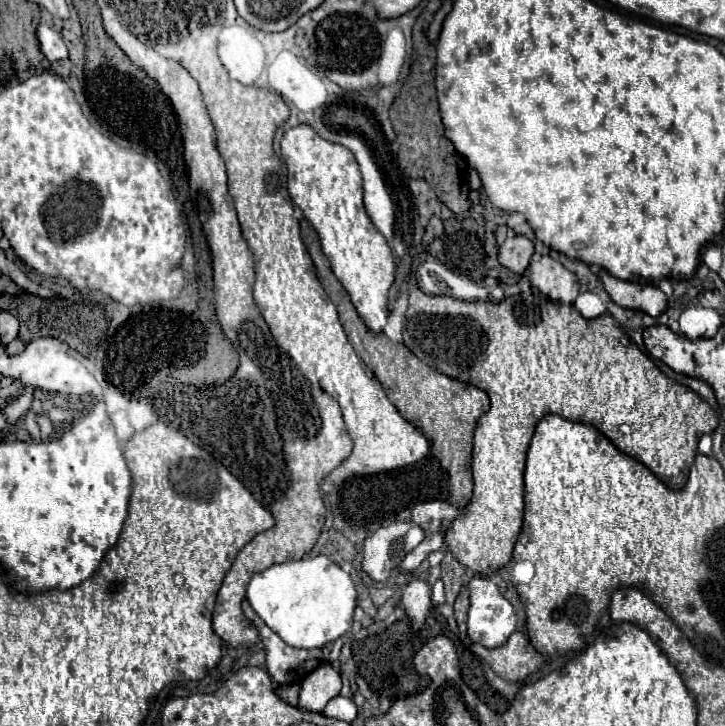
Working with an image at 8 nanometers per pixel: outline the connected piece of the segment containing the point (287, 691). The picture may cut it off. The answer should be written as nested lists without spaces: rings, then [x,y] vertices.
[[[287,684],[277,688],[277,696],[291,706],[297,706],[297,694],[299,694],[299,684]]]

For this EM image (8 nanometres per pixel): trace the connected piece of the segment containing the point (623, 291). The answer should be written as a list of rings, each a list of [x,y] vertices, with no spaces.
[[[601,270],[599,274],[607,294],[615,304],[621,308],[637,308],[649,316],[659,316],[667,308],[667,296],[655,286],[647,284],[637,284],[637,282],[627,282],[611,276],[609,272]]]

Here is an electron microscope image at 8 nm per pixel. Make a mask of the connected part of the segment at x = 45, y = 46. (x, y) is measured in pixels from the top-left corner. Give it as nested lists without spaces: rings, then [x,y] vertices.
[[[39,26],[37,28],[37,38],[39,38],[39,46],[41,46],[41,52],[47,56],[49,62],[55,62],[55,60],[65,60],[67,58],[67,46],[61,38],[59,32],[47,28],[47,26]]]

